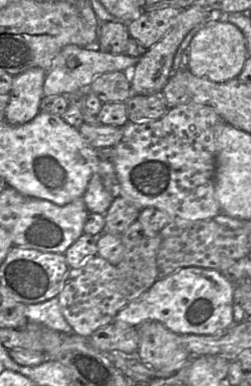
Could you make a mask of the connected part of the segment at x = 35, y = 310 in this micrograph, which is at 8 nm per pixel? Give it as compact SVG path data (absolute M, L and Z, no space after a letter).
M58 297L37 304L25 304L29 321L41 324L50 330L74 334L74 330L62 315Z

